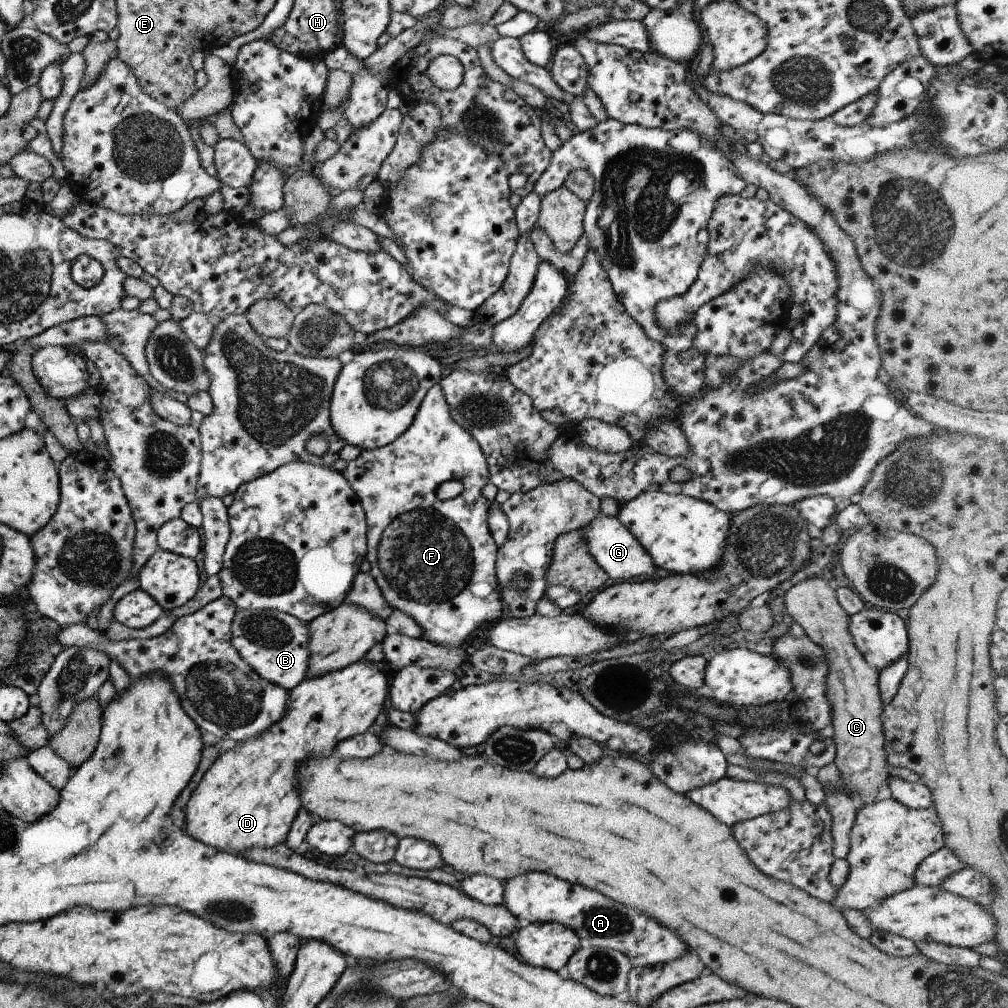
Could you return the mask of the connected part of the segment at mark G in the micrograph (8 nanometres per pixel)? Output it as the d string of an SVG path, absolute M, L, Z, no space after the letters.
M598 514L594 522L586 524L582 529L582 536L588 542L590 554L594 556L594 561L602 566L602 570L608 574L612 580L634 580L634 578L643 578L642 576L652 576L657 572L658 566L646 552L646 548L638 542L626 526L617 517L606 517Z

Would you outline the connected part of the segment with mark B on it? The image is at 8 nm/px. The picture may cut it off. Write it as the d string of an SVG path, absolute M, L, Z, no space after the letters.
M238 609L232 620L231 644L256 674L266 681L274 682L274 685L282 686L284 690L292 691L308 676L309 624L290 614L273 609Z

